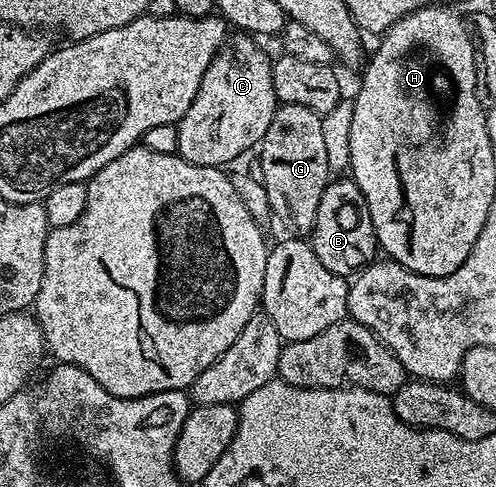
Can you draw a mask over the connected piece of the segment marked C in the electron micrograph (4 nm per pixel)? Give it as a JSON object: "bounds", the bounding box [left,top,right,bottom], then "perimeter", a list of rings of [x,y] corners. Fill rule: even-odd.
{"bounds":[175,33,279,168],"perimeter":[[[237,33],[221,48],[213,64],[207,69],[203,81],[199,85],[199,93],[195,93],[195,101],[191,101],[191,109],[183,113],[181,120],[175,124],[177,128],[177,154],[200,167],[224,168],[225,163],[240,157],[260,144],[267,133],[267,125],[271,125],[271,117],[275,117],[279,106],[275,97],[275,85],[271,81],[273,64],[271,55],[257,48],[258,40],[248,33]]]}

